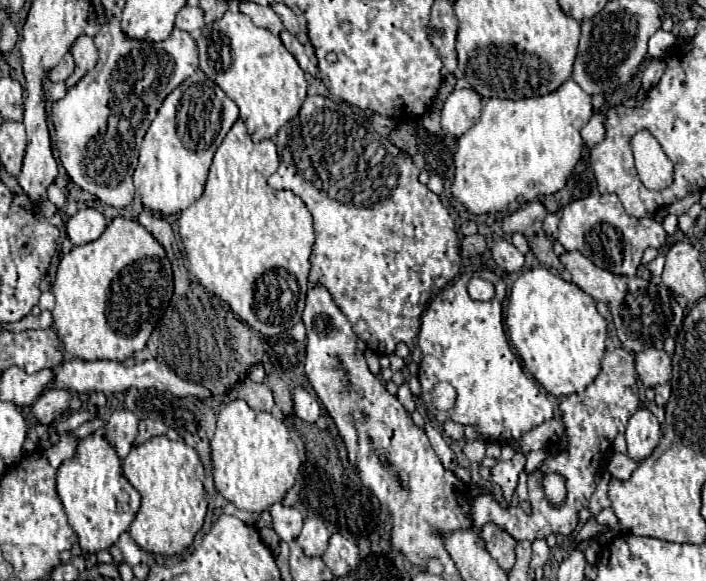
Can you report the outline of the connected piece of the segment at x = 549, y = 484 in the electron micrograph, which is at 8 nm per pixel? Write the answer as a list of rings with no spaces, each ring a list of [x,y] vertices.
[[[547,472],[541,476],[541,486],[545,492],[545,498],[551,506],[561,508],[565,504],[565,496],[567,496],[567,488],[565,488],[565,476],[563,474],[555,474],[555,472]]]

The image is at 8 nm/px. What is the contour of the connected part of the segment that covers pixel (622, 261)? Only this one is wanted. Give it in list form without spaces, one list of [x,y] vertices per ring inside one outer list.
[[[591,194],[563,208],[557,240],[565,250],[579,250],[595,266],[619,276],[633,278],[647,248],[661,248],[667,234],[655,218],[627,216],[615,194]]]

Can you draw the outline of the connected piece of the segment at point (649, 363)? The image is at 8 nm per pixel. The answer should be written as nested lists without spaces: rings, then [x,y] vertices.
[[[643,350],[635,358],[637,374],[641,382],[651,388],[657,384],[665,384],[671,378],[671,356],[665,350]]]

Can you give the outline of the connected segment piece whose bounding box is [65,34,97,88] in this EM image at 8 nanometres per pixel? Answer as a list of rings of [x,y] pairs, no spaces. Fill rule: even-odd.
[[[79,36],[73,46],[71,46],[71,54],[75,58],[75,72],[65,80],[65,86],[71,88],[77,84],[77,80],[95,66],[97,62],[97,48],[93,44],[93,38],[91,36]]]

